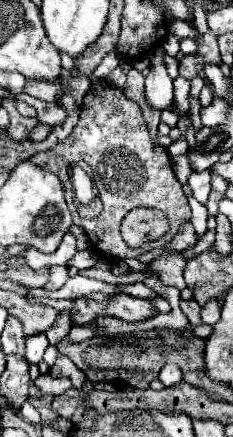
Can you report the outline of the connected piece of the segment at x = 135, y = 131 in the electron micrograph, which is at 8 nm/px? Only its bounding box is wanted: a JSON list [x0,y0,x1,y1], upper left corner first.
[29,81,191,257]

